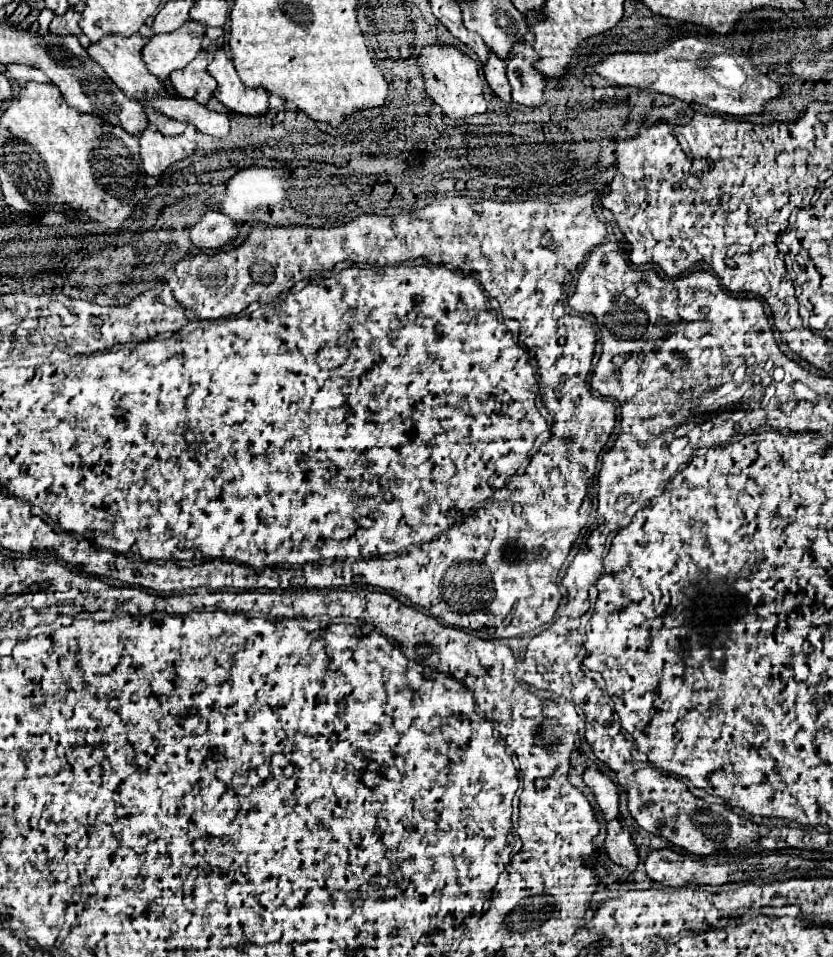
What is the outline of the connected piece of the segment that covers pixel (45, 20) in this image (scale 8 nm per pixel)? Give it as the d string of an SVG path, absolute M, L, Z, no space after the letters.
M44 8L38 15L38 23L39 23L39 33L41 35L46 35L49 33L49 25L54 17L54 14L52 11L50 11L48 8Z

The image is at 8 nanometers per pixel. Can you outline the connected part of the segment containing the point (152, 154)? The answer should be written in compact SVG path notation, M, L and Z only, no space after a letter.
M147 125L145 131L139 133L139 145L143 169L153 177L163 175L175 161L185 159L195 151L195 143L189 141L185 135L167 137L153 125Z

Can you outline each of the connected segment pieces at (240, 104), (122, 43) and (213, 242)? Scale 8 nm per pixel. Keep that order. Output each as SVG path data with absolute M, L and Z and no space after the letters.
M223 47L215 51L213 61L209 63L209 73L217 81L217 89L213 91L213 95L229 111L243 115L261 115L269 109L267 91L259 87L245 87Z
M111 33L111 35L101 37L97 43L89 43L89 47L87 47L89 57L93 57L93 59L105 69L105 73L113 79L113 83L115 83L119 89L123 89L131 99L137 99L137 101L145 101L147 97L165 91L163 83L161 83L157 77L153 77L153 75L147 71L145 63L141 61L141 49L143 49L145 41L147 41L147 39L141 37L139 33L133 33L133 35L129 35L129 37L123 37L123 35L119 35L119 33Z
M205 211L201 219L189 227L189 237L199 249L217 249L231 243L237 235L235 221L219 211Z

